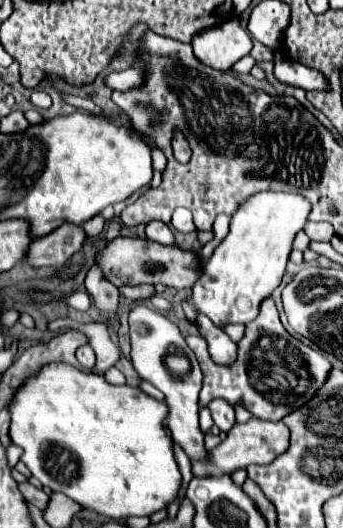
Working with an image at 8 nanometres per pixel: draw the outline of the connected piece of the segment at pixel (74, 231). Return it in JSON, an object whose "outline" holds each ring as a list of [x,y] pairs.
{"outline":[[[62,225],[28,245],[24,263],[30,267],[62,267],[86,239],[80,225]]]}

